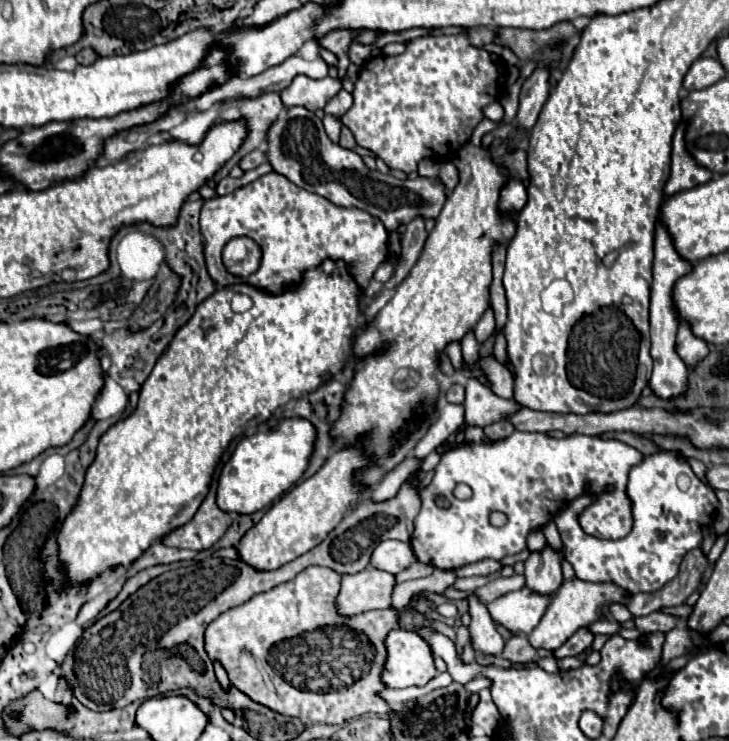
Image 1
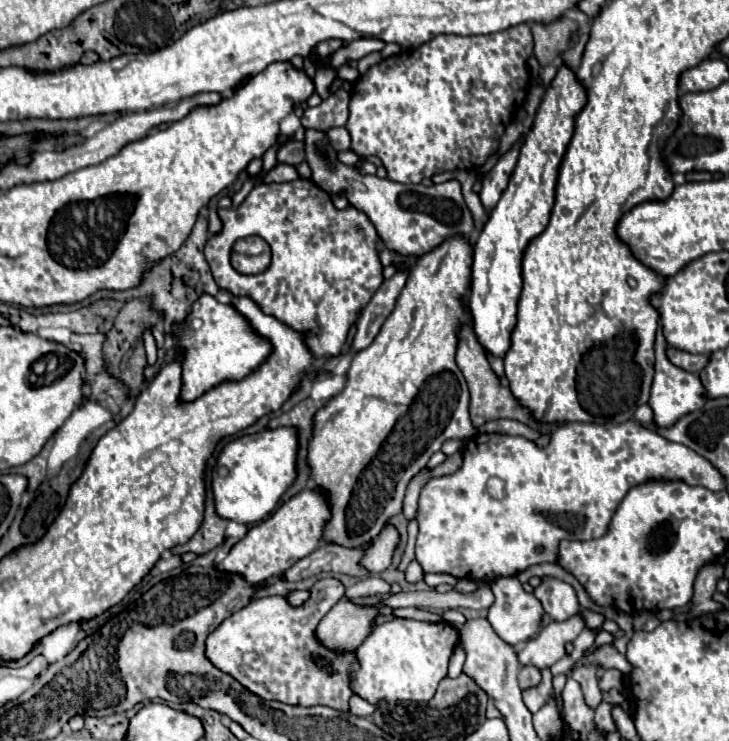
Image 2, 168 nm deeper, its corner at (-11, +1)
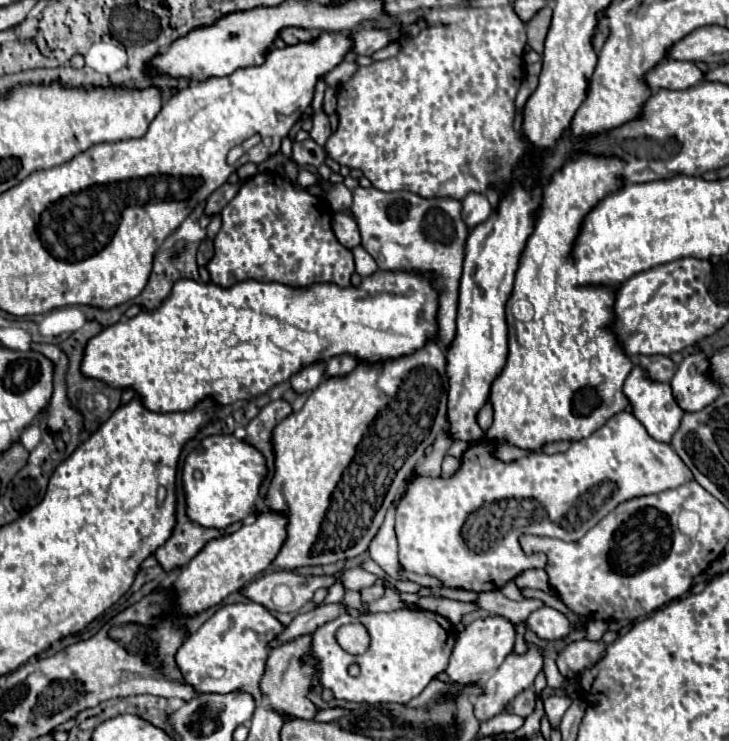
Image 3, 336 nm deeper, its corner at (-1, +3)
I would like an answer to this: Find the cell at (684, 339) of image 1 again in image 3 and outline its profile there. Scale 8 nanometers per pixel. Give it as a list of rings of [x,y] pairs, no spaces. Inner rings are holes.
[[[654,355],[654,357],[636,357],[636,365],[640,365],[646,373],[646,377],[650,377],[652,381],[660,381],[660,383],[668,383],[674,375],[674,363],[664,357],[664,355]]]

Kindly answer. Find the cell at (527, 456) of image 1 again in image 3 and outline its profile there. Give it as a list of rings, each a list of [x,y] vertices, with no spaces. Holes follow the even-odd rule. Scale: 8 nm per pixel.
[[[616,413],[604,427],[600,427],[598,431],[594,431],[590,437],[586,439],[580,439],[580,441],[574,441],[570,445],[570,449],[566,453],[558,453],[558,455],[546,455],[546,453],[530,453],[518,461],[512,461],[512,463],[502,463],[500,459],[496,459],[492,455],[494,451],[494,441],[486,441],[486,443],[472,443],[468,447],[468,451],[464,453],[462,457],[462,467],[456,475],[452,475],[450,479],[442,479],[442,477],[436,477],[436,479],[430,479],[430,477],[420,477],[412,483],[410,491],[406,493],[406,497],[400,501],[398,509],[396,509],[396,537],[398,537],[398,559],[400,559],[400,567],[404,567],[406,571],[412,571],[412,573],[418,573],[418,575],[430,575],[430,577],[436,577],[440,579],[440,583],[444,587],[452,587],[452,589],[466,589],[466,591],[476,591],[476,593],[482,593],[482,591],[496,591],[496,589],[502,589],[508,581],[512,581],[516,575],[520,575],[522,571],[526,569],[536,569],[536,567],[544,567],[546,565],[546,555],[544,553],[538,553],[538,555],[526,555],[520,547],[520,535],[538,535],[538,537],[556,537],[556,539],[562,539],[562,541],[576,541],[580,537],[586,535],[588,529],[592,529],[602,517],[606,517],[612,509],[616,509],[620,503],[628,501],[628,499],[634,499],[634,497],[642,497],[642,495],[652,495],[652,493],[660,493],[664,489],[674,489],[686,481],[692,479],[692,473],[690,469],[682,463],[682,459],[678,457],[678,453],[674,453],[674,449],[666,443],[660,443],[660,441],[654,441],[646,429],[642,429],[642,425],[638,425],[638,421],[634,421],[634,415],[632,413]],[[504,499],[536,499],[540,505],[502,505],[502,507],[496,507],[498,501],[504,501]],[[494,505],[494,519],[490,521],[484,521],[484,507],[490,507]]]

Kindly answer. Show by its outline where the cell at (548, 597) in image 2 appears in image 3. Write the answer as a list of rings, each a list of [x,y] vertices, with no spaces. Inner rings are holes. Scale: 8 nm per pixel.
[[[540,607],[538,611],[534,611],[526,619],[526,627],[534,631],[540,639],[546,639],[546,641],[564,639],[572,631],[568,619],[552,607]]]

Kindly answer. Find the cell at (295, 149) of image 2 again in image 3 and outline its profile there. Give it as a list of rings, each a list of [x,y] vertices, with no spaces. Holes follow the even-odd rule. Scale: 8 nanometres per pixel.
[[[306,139],[306,141],[296,141],[292,145],[292,155],[294,155],[294,161],[298,165],[322,165],[324,159],[326,159],[326,153],[324,153],[324,147],[320,147],[316,141],[312,139]]]

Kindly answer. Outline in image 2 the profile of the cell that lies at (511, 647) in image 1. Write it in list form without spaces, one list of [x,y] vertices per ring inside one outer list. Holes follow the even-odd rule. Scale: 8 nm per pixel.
[[[520,667],[518,681],[520,681],[520,689],[528,689],[528,687],[536,685],[540,681],[540,669],[536,669],[536,667]]]

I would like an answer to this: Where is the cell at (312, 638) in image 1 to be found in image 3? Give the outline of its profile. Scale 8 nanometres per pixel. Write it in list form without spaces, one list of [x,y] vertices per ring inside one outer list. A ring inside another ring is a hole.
[[[248,601],[224,605],[196,633],[188,635],[174,659],[184,683],[194,687],[196,693],[230,693],[242,689],[258,701],[262,695],[260,677],[264,673],[266,657],[270,655],[266,643],[282,629],[284,625],[280,625],[278,619],[274,619],[274,615],[258,603]]]

